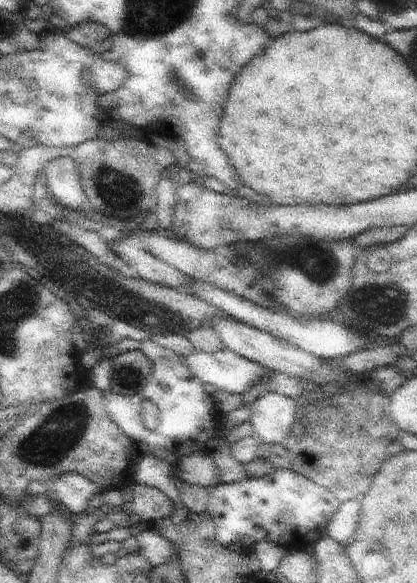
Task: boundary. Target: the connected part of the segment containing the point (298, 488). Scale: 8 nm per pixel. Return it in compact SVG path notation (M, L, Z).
M284 468L276 469L273 473L267 474L263 477L259 478L245 478L241 482L234 482L231 484L218 484L216 487L209 490L209 504L207 507L207 512L211 515L211 518L215 523L215 532L218 538L218 541L223 546L228 546L229 544L234 544L238 542L240 538L252 538L257 541L266 540L275 543L276 545L285 547L287 549L295 549L295 550L305 550L306 547L312 546L315 547L315 543L320 541L321 537L324 537L326 534L326 525L328 525L328 521L332 519L332 516L340 507L342 507L342 502L329 490L313 481L310 481L308 478L305 478L302 474L298 472L287 470Z

